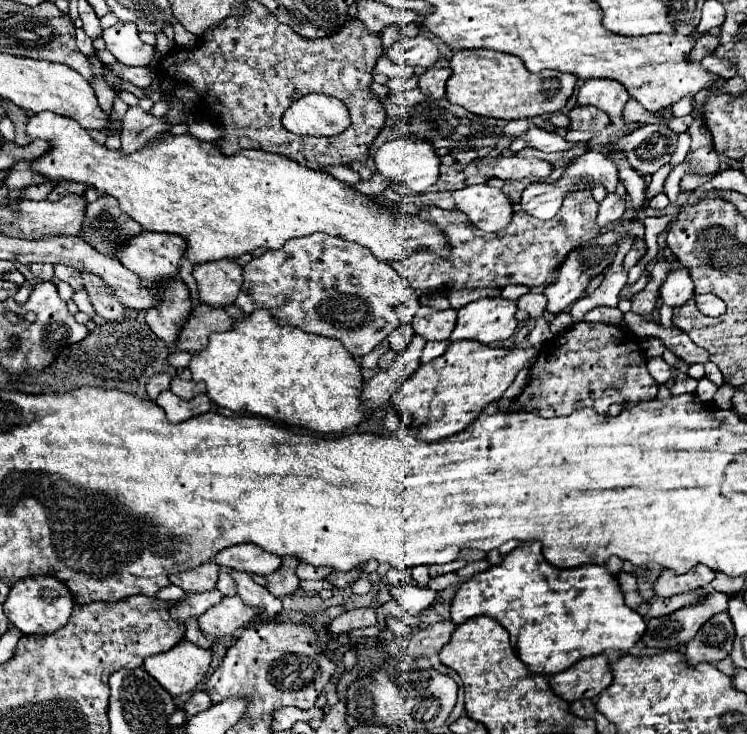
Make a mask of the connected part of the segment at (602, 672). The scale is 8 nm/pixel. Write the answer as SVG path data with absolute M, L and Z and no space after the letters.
M605 654L585 658L571 666L565 672L559 672L549 678L549 684L557 696L567 702L581 698L597 698L613 682L609 672L609 660Z

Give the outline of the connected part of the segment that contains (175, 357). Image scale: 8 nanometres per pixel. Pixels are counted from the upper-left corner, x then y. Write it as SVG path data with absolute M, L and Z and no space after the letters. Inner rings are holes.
M173 352L173 354L169 354L169 364L173 368L187 368L189 360L191 360L191 354L187 354L187 352Z

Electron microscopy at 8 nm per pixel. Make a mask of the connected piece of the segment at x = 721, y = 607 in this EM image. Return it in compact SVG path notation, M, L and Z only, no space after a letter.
M707 586L705 596L703 600L699 600L699 604L683 606L661 618L651 618L647 622L643 644L661 650L687 644L711 616L727 610L727 600L729 596L725 596L723 592L715 592L711 586Z

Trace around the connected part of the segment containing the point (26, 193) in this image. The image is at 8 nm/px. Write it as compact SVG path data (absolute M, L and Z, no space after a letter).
M47 180L45 184L39 184L39 186L29 186L27 190L23 190L21 192L21 196L19 198L23 198L23 200L43 200L43 198L47 198L47 194L53 190L53 184Z

